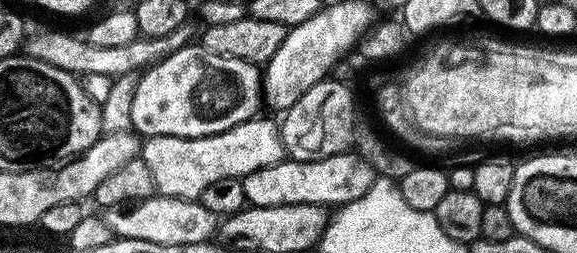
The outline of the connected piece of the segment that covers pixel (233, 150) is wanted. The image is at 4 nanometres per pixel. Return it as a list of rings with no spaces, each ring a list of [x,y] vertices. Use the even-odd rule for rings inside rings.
[[[254,118],[214,136],[179,138],[151,136],[142,143],[139,159],[151,170],[154,189],[160,195],[180,200],[200,201],[203,190],[223,178],[242,179],[260,168],[279,164],[286,159],[285,144],[276,123]]]

